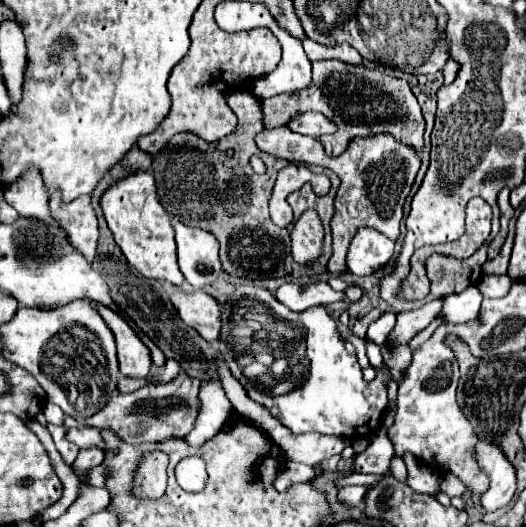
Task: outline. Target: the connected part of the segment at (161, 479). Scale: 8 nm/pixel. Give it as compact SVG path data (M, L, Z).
M153 452L143 458L143 464L137 472L137 484L135 484L135 494L145 498L161 498L165 488L167 488L167 456L163 452Z

